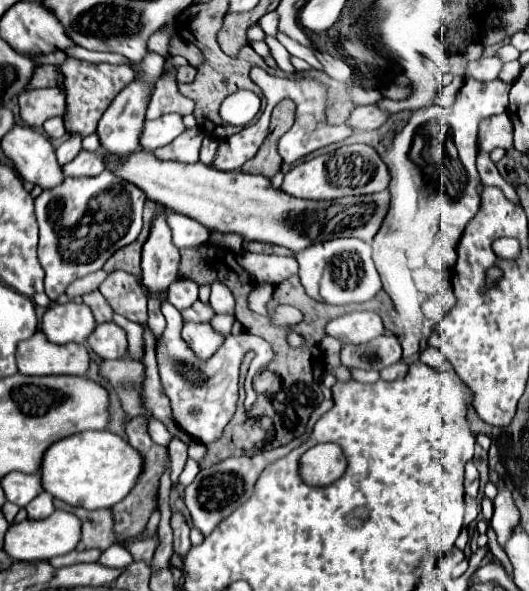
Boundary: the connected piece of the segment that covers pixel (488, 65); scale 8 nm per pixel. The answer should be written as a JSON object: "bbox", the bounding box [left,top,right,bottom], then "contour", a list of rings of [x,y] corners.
{"bbox":[465,56,503,80],"contour":[[[485,56],[477,62],[469,62],[465,76],[473,76],[477,80],[497,80],[501,70],[503,70],[503,60],[499,56]]]}

